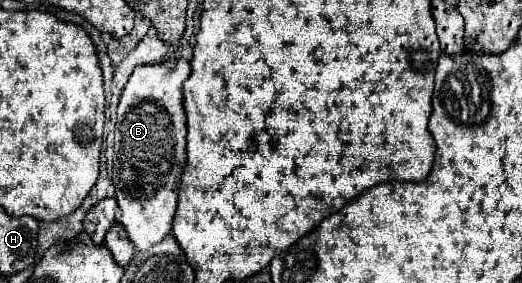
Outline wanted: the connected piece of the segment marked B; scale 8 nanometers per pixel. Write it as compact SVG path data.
M167 59L155 65L139 65L129 77L127 87L121 93L115 123L115 155L113 155L113 183L117 187L115 197L121 209L119 221L127 229L127 235L139 251L149 249L171 233L173 217L177 211L181 175L185 169L185 143L187 143L187 115L183 109L183 83L191 75L191 63L187 59Z

